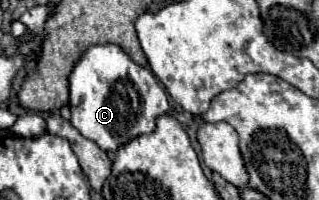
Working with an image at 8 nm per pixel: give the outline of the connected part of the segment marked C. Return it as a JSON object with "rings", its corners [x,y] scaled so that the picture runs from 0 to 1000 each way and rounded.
{"rings":[[[373,225],[279,235],[216,385],[216,535],[229,635],[292,695],[323,755],[367,755],[411,695],[473,665],[486,595],[530,555],[524,455],[498,425],[467,335],[417,315]]]}

